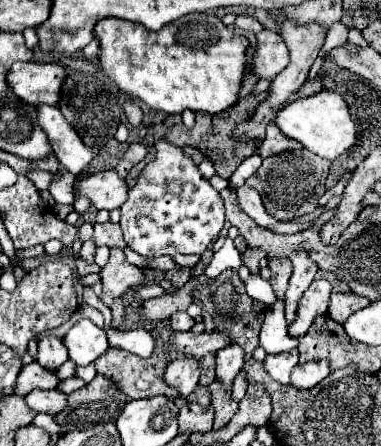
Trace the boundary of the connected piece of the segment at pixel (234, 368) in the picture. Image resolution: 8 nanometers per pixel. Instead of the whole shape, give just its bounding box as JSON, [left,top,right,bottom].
[216,345,246,389]

